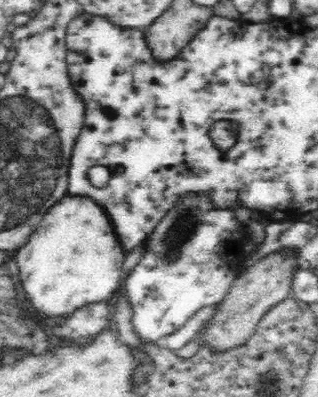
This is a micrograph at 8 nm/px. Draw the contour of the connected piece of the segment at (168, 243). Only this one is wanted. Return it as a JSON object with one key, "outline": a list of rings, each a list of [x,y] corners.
{"outline":[[[185,191],[179,195],[153,228],[143,258],[125,278],[125,292],[133,310],[131,322],[137,336],[143,341],[155,341],[162,345],[164,337],[178,331],[201,308],[225,300],[236,282],[236,276],[244,269],[248,254],[243,247],[246,237],[247,227],[237,220],[235,209],[217,207],[211,191]]]}

